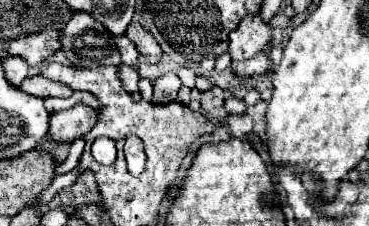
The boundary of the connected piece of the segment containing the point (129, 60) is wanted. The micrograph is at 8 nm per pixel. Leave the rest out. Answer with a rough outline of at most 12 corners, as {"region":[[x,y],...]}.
{"region":[[125,34],[115,38],[121,60],[127,66],[137,62],[137,48]]}

